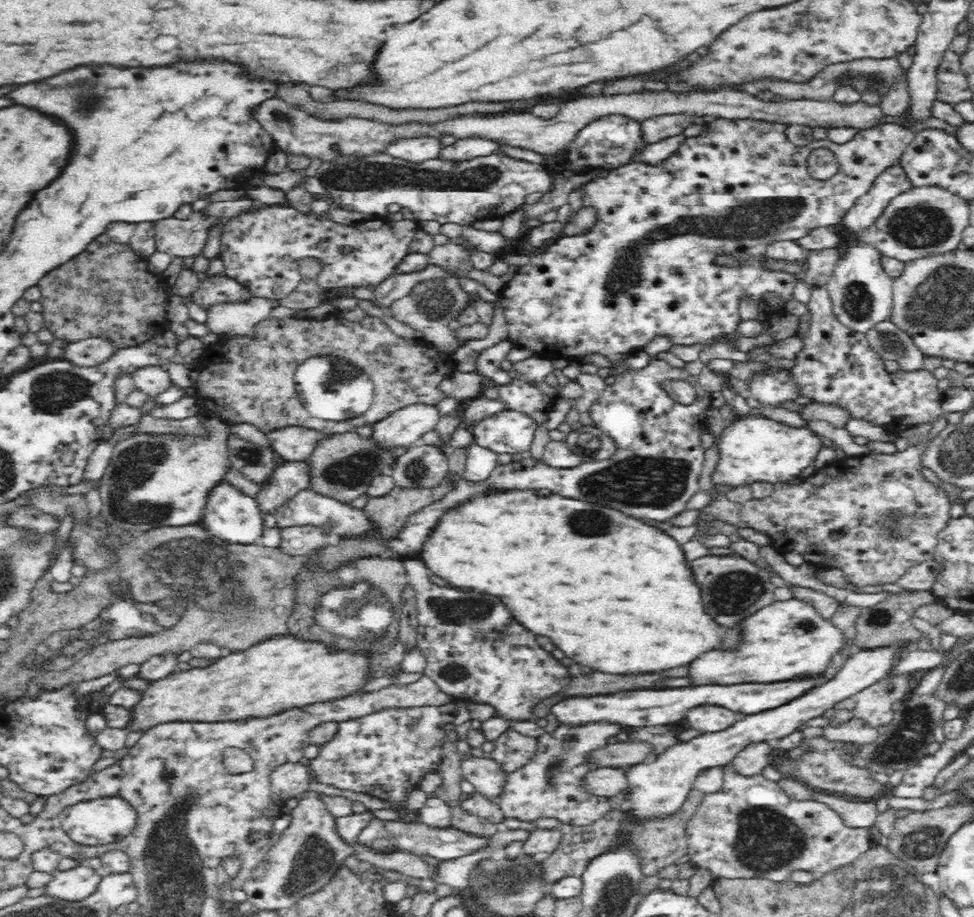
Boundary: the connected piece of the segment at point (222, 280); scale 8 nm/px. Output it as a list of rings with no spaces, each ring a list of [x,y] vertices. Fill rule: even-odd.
[[[208,276],[192,296],[205,311],[208,310],[208,306],[218,302],[242,302],[252,298],[244,287],[226,276],[214,276],[214,278]]]

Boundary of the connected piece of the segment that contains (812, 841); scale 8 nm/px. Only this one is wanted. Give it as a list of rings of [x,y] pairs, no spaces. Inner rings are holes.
[[[725,770],[724,787],[716,793],[706,795],[702,805],[686,824],[687,854],[690,862],[700,868],[708,868],[715,879],[760,878],[772,882],[790,881],[794,870],[805,870],[817,875],[828,874],[838,868],[852,864],[871,848],[874,836],[868,828],[851,828],[826,804],[815,801],[794,800],[780,787],[778,782],[764,776],[744,777]]]

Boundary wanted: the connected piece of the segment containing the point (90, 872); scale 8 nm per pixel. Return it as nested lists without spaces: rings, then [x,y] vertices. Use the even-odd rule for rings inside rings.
[[[82,863],[70,870],[59,870],[58,874],[54,874],[45,886],[44,894],[61,900],[80,901],[96,892],[102,878],[100,870],[96,871],[89,864]]]

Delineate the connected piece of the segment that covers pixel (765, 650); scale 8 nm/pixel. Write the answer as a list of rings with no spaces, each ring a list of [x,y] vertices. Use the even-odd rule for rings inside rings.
[[[796,598],[774,601],[744,620],[744,644],[738,652],[710,652],[698,664],[690,666],[696,684],[734,684],[734,682],[788,682],[823,676],[832,662],[839,663],[842,650],[850,640],[830,619],[822,618],[818,609]]]

